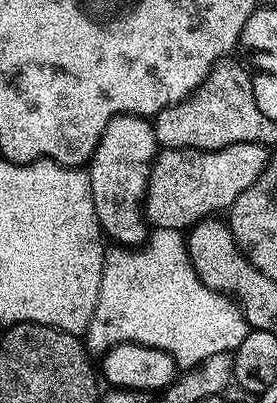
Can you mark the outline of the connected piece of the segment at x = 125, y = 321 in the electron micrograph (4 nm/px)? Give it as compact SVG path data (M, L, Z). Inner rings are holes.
M154 228L141 246L114 246L107 251L96 310L84 333L84 343L91 353L106 354L118 344L143 344L172 354L179 369L185 370L212 358L212 354L233 353L244 342L252 329L241 308L227 293L209 288L199 278L186 252L186 239L179 229Z

